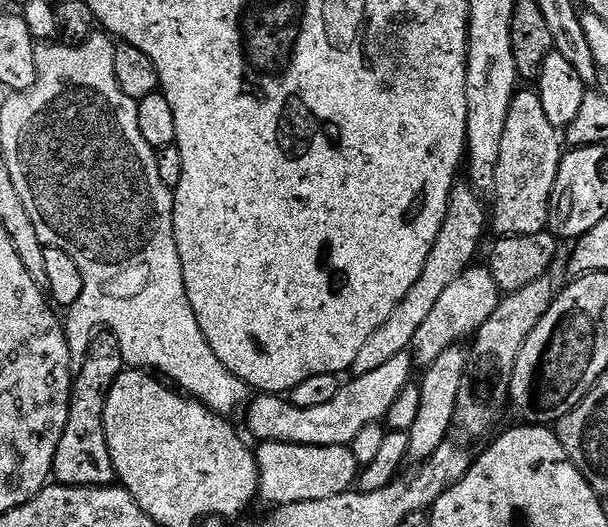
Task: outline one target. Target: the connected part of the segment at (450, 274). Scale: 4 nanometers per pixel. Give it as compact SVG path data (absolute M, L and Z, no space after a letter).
M454 186L449 204L447 205L447 215L443 225L439 229L439 235L435 237L435 245L427 257L427 265L423 265L423 273L415 285L411 285L411 293L399 301L395 313L387 317L387 321L371 337L367 337L367 345L362 345L359 354L355 356L355 361L351 368L353 375L372 373L374 369L380 369L391 357L399 357L399 353L409 351L413 345L415 333L419 331L419 325L427 321L431 309L435 309L436 302L440 295L469 267L474 266L477 250L481 247L481 238L487 231L487 209L481 205L482 196L478 194L472 186Z

